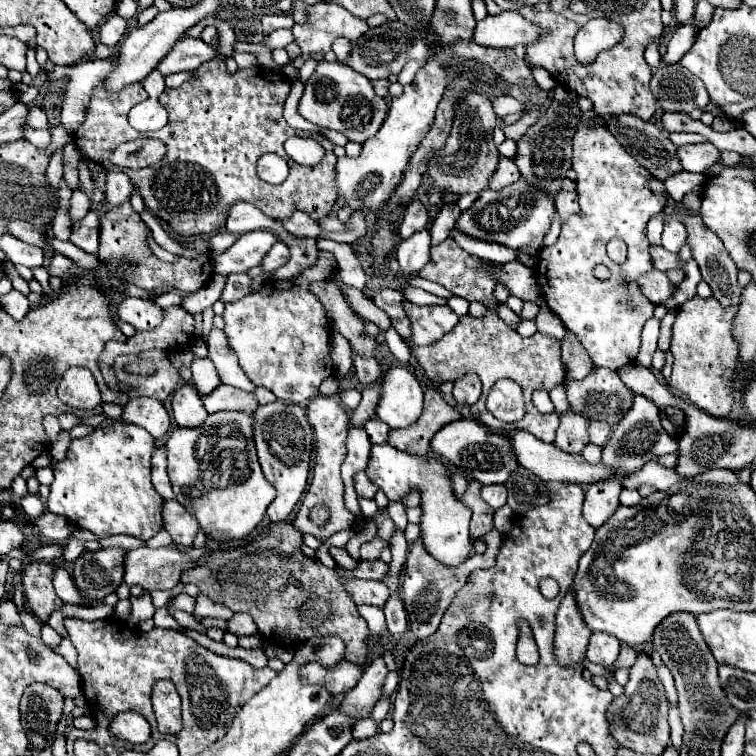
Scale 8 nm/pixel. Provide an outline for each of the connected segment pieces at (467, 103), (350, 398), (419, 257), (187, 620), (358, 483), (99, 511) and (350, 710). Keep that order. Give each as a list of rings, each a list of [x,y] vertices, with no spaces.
[[[480,91],[464,93],[462,101],[456,105],[454,129],[446,141],[446,147],[436,151],[428,163],[430,183],[438,185],[442,191],[452,189],[454,193],[480,193],[488,189],[488,177],[496,171],[496,163],[500,159],[498,149],[492,141],[494,127],[498,125],[498,117],[492,109],[488,95]]]
[[[346,389],[346,391],[340,395],[340,401],[342,401],[344,407],[354,409],[354,407],[360,403],[360,391],[356,391],[356,389]]]
[[[424,229],[408,239],[402,239],[396,247],[396,259],[406,277],[416,275],[430,259],[430,231]]]
[[[174,609],[172,617],[180,623],[180,627],[192,627],[192,629],[196,629],[198,633],[204,631],[204,627],[202,627],[190,613]]]
[[[360,471],[356,477],[354,477],[354,487],[356,487],[356,493],[360,497],[368,497],[368,499],[374,499],[378,487],[368,479],[368,475],[364,471]]]
[[[108,421],[92,435],[74,439],[64,461],[54,467],[54,481],[46,507],[50,513],[68,517],[74,525],[92,531],[98,539],[118,533],[134,535],[142,541],[162,529],[160,505],[164,499],[150,481],[150,459],[156,439],[142,427],[124,421]]]
[[[372,645],[370,653],[374,659],[366,667],[360,683],[354,689],[350,689],[340,703],[340,711],[348,717],[354,717],[354,719],[370,717],[370,711],[372,711],[374,703],[380,699],[384,679],[388,675],[388,667],[380,655],[380,645]]]

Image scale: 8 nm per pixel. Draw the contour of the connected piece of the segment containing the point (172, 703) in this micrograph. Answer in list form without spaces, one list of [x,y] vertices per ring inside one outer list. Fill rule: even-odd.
[[[158,681],[152,689],[152,703],[158,729],[162,733],[176,735],[182,729],[182,717],[180,717],[180,697],[176,693],[174,683]]]

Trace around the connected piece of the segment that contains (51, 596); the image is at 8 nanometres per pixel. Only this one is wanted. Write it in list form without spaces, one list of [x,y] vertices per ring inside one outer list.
[[[38,561],[26,563],[22,567],[24,597],[26,597],[30,613],[34,613],[34,617],[40,623],[46,623],[52,611],[62,607],[62,601],[52,587],[54,571],[56,567],[52,563],[38,563]]]

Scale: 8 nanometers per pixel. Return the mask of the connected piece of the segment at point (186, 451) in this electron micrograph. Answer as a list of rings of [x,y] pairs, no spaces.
[[[240,411],[212,413],[208,415],[206,423],[196,429],[174,429],[164,447],[168,455],[168,475],[176,499],[178,503],[184,503],[184,507],[198,519],[200,529],[206,535],[212,535],[212,539],[224,543],[232,539],[244,539],[256,529],[256,525],[260,525],[268,505],[276,497],[276,489],[266,481],[258,463],[256,447],[252,441],[252,415]]]

